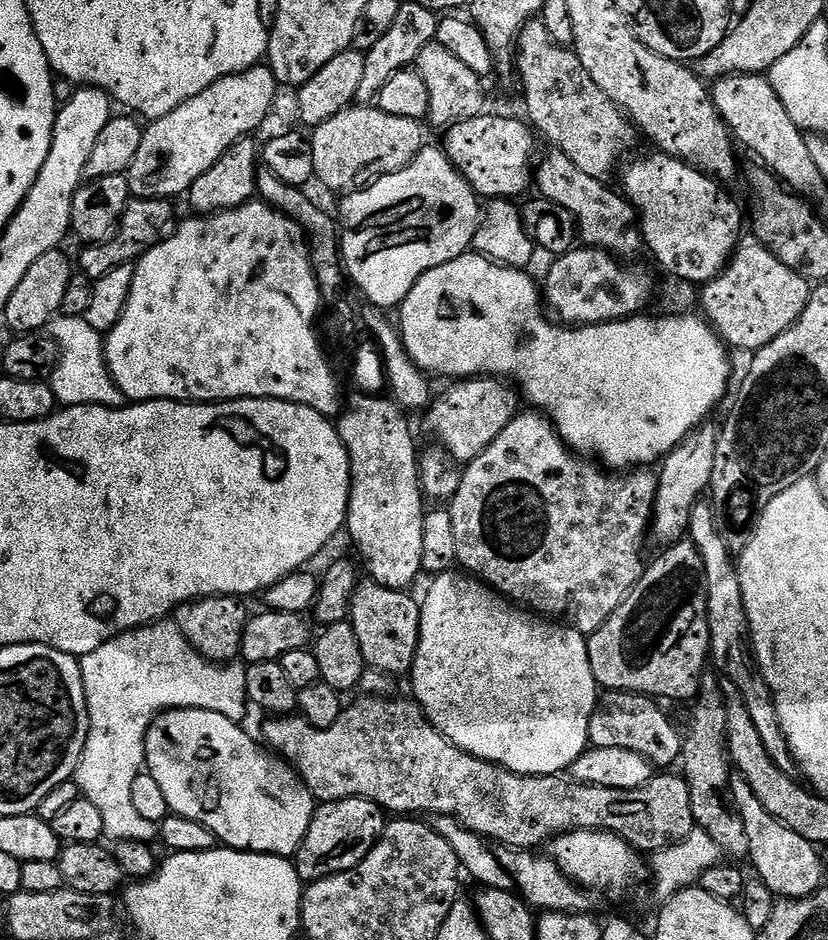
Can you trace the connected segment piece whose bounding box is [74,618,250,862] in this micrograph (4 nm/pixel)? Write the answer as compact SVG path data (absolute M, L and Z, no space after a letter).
M171 619L157 620L155 624L144 624L140 628L131 628L120 636L110 638L98 650L79 657L82 670L82 686L86 694L88 707L88 737L82 750L82 758L76 767L75 782L80 787L83 799L94 802L95 808L102 814L102 826L109 841L137 840L148 842L150 853L157 862L168 859L170 853L158 838L158 825L141 818L132 801L134 778L145 771L144 738L148 727L155 722L162 712L176 708L197 708L225 715L237 722L250 709L246 690L246 667L243 663L210 664L202 659L186 642L182 630Z

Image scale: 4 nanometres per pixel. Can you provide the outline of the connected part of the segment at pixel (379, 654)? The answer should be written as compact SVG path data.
M370 578L361 579L356 586L356 593L348 611L348 620L352 625L354 634L358 634L358 646L362 646L362 658L369 669L384 672L388 676L407 677L414 666L414 658L418 654L420 641L420 606L421 601L416 600L407 591L399 588L387 588Z

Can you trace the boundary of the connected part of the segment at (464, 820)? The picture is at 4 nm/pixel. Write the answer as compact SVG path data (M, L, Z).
M365 695L357 704L349 708L347 705L341 711L338 722L329 728L315 728L310 726L310 722L292 714L265 719L268 720L264 724L267 747L295 769L317 801L361 796L388 814L423 814L428 818L452 816L466 831L489 842L505 844L507 848L536 850L539 844L547 845L567 832L610 832L641 853L655 854L682 842L682 838L689 836L696 828L696 819L690 810L690 790L683 775L656 774L649 784L638 790L610 790L602 786L578 784L563 775L518 776L515 772L503 771L494 764L487 764L485 760L455 748L428 721L428 715L419 704L411 699L396 699Z

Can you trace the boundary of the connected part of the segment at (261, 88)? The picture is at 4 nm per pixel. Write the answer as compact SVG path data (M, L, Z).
M268 66L247 68L245 72L239 72L233 76L222 78L218 82L214 82L214 86L206 86L206 90L202 90L202 94L194 94L194 98L190 98L190 102L182 102L182 106L178 106L178 110L170 110L170 114L151 121L144 128L142 146L138 146L138 150L134 154L134 162L126 173L129 193L137 200L172 200L173 198L177 198L176 196L183 197L192 184L198 182L198 178L202 178L202 174L206 174L206 170L210 170L210 166L214 166L214 162L218 162L218 158L222 158L222 154L226 154L226 150L230 150L230 146L234 146L234 142L251 137L253 134L256 134L252 132L258 131L263 126L264 119L272 112L272 103L276 100L276 90L278 91L278 83Z

